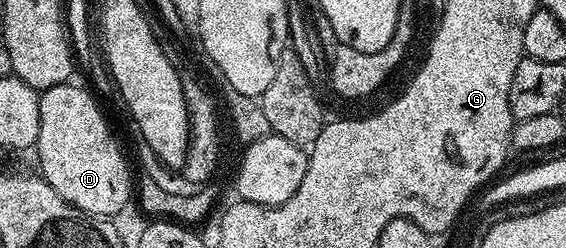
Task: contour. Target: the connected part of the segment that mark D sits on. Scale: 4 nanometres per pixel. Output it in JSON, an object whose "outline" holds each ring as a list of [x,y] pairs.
{"outline":[[[72,84],[55,85],[40,93],[40,126],[34,146],[34,154],[40,160],[38,173],[75,209],[80,209],[91,217],[111,219],[124,204],[133,200],[134,173],[132,177],[127,163],[124,162],[123,151],[116,146],[116,141],[108,130],[108,121],[104,118],[99,103],[82,86]]]}

